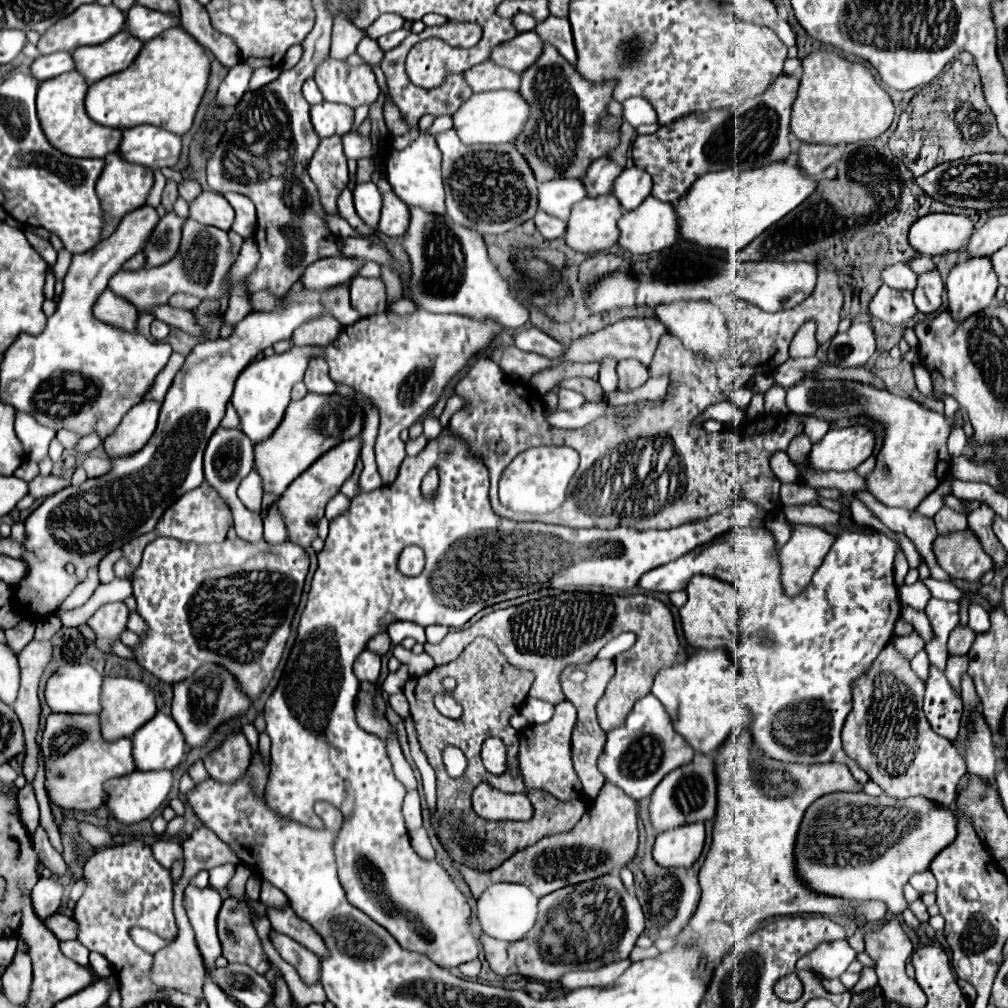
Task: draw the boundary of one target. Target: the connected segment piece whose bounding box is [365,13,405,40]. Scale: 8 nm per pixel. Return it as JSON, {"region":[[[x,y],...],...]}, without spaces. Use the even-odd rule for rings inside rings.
{"region":[[[386,13],[381,15],[365,31],[368,37],[377,40],[383,35],[387,35],[393,31],[400,29],[404,23],[405,20],[401,16],[392,13]]]}

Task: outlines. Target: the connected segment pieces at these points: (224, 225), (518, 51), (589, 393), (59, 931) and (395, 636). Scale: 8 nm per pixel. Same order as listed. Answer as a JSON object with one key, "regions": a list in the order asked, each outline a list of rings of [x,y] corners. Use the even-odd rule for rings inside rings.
{"regions":[[[[203,191],[197,199],[189,203],[189,217],[203,225],[213,225],[229,231],[235,219],[235,211],[221,193]]],[[[535,31],[519,33],[511,41],[505,41],[493,47],[491,61],[515,73],[521,73],[525,71],[525,67],[537,61],[537,55],[541,55],[541,47],[543,47],[543,41]]],[[[567,379],[567,381],[561,381],[561,385],[583,393],[587,401],[601,401],[603,399],[603,389],[595,379]]],[[[55,913],[55,917],[45,919],[45,925],[53,931],[53,935],[59,941],[65,939],[77,939],[77,923],[73,921],[73,917],[67,917],[63,913]]],[[[397,621],[393,625],[389,625],[387,629],[393,645],[399,645],[405,637],[413,637],[417,643],[425,643],[425,631],[421,625],[417,623],[409,623],[409,621]]]]}

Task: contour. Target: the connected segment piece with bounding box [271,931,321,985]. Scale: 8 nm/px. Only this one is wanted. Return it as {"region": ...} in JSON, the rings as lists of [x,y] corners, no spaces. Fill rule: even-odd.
{"region":[[[271,931],[271,941],[279,951],[279,955],[297,969],[305,985],[315,985],[321,981],[321,961],[313,951],[305,949],[291,937],[285,937],[283,933],[275,933],[275,931]]]}

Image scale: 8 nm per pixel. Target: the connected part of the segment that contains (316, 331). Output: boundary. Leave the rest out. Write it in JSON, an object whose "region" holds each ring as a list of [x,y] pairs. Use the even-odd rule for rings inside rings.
{"region":[[[329,313],[319,315],[315,319],[305,321],[305,325],[297,327],[293,333],[293,343],[295,345],[329,345],[333,339],[337,339],[341,325],[337,319]]]}

